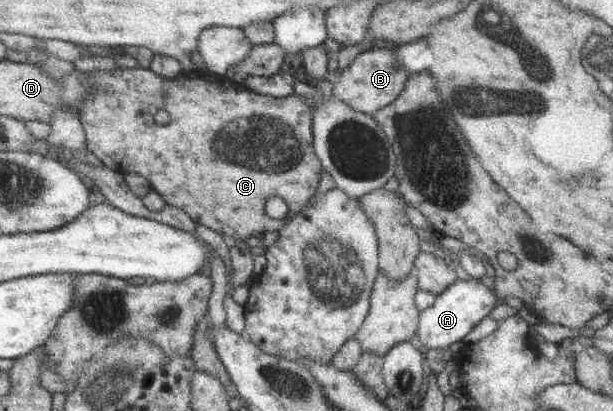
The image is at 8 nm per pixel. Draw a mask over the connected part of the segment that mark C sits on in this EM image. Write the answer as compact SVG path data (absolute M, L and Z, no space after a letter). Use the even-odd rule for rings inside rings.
M150 66L139 68L124 68L114 70L99 70L88 72L87 77L95 84L95 88L85 96L85 106L80 110L81 121L85 125L87 143L89 150L108 168L121 173L138 173L148 178L156 192L160 194L166 204L176 205L183 208L185 212L197 223L208 227L218 234L232 237L235 240L258 237L266 232L279 232L285 228L294 217L305 211L313 200L313 196L319 191L321 180L326 171L317 156L313 145L313 113L306 101L300 95L277 97L269 94L260 94L250 90L244 82L232 80L229 75L218 75L210 70L189 71L178 78L163 78L156 74ZM160 110L166 110L172 118L170 124L160 126L156 124L156 114ZM272 196L281 197L288 206L288 214L280 220L270 218L266 214L266 202Z

